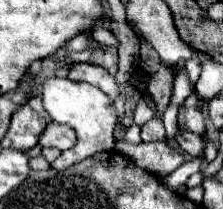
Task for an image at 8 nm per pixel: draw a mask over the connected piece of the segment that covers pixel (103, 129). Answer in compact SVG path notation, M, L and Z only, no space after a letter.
M49 78L43 84L43 106L49 112L51 120L63 122L77 132L77 144L71 150L61 152L61 156L51 162L55 170L65 170L71 164L77 164L97 152L113 150L113 144L115 144L113 130L119 118L117 118L113 100L109 100L109 96L105 96L105 92L101 92L99 88L85 82L71 82L69 78Z

